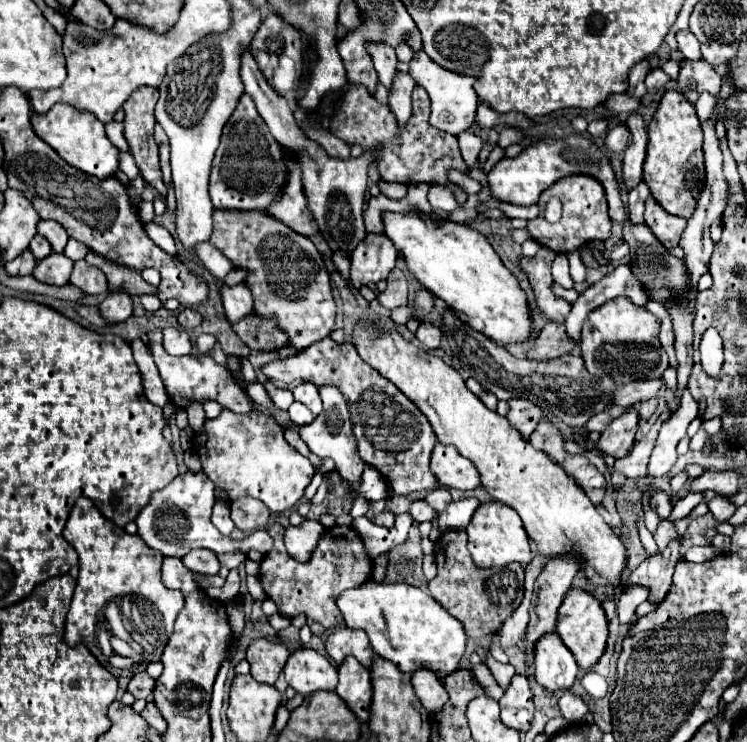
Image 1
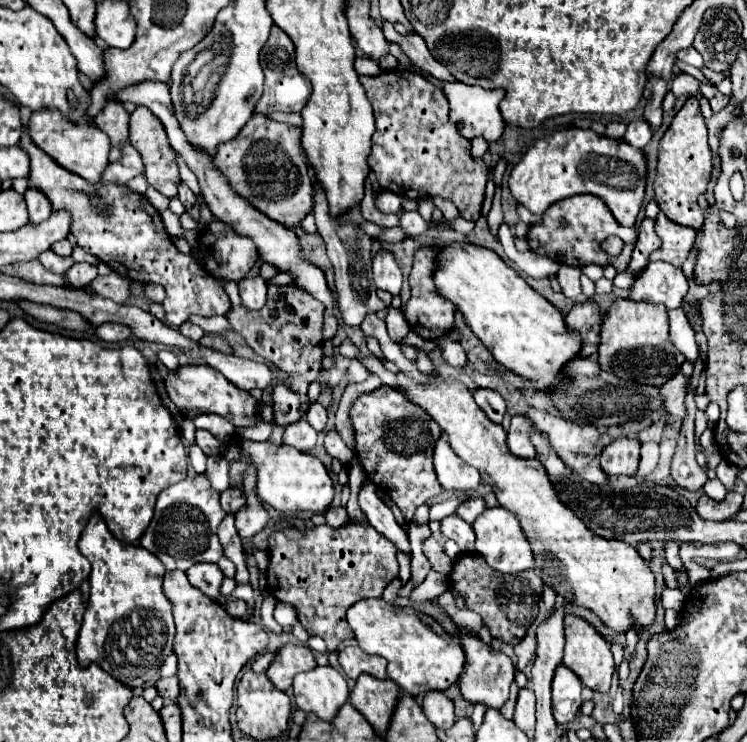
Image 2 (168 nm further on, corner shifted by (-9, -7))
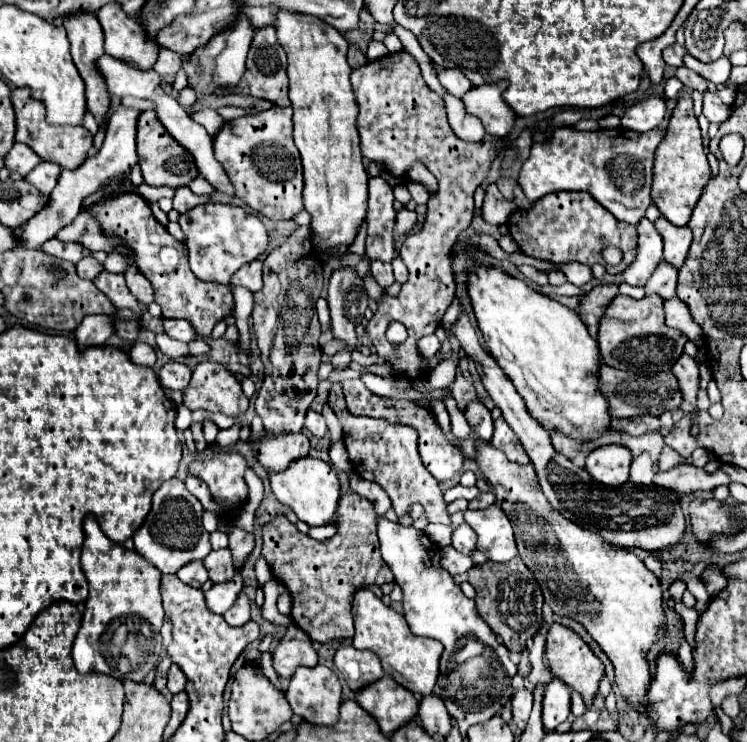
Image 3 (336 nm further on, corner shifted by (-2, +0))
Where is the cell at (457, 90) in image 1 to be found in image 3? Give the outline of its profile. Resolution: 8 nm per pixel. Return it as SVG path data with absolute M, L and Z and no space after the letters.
M498 81L498 83L490 83L490 85L472 87L468 93L462 95L466 113L478 117L482 121L486 133L494 135L498 139L502 139L510 133L514 119L516 119L512 109L502 99L502 91L506 87L508 87L508 81Z

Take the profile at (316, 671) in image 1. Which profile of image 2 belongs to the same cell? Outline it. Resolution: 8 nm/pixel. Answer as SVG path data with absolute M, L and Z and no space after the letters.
M317 666L311 672L297 674L293 690L299 710L313 712L325 722L335 718L349 696L345 678L331 666Z

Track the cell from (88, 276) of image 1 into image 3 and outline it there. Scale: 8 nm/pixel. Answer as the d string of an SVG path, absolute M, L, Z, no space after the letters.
M104 269L100 275L96 275L94 285L96 285L108 299L112 299L112 303L114 303L116 307L128 307L128 309L132 309L136 315L142 315L142 309L138 307L136 297L128 291L122 273L110 273L110 271Z

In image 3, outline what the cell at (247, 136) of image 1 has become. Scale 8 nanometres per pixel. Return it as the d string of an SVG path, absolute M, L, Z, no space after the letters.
M270 107L264 113L224 123L214 135L214 155L234 183L236 197L252 211L274 221L294 219L302 205L302 163L292 141L292 107Z

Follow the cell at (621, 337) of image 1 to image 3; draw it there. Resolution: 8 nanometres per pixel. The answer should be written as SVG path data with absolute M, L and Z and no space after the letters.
M618 295L604 311L604 319L600 319L598 329L598 347L602 363L632 371L632 373L660 373L670 371L670 367L682 355L682 347L688 339L680 331L668 329L664 323L662 299L658 295L650 295L644 299L632 299L626 295Z

